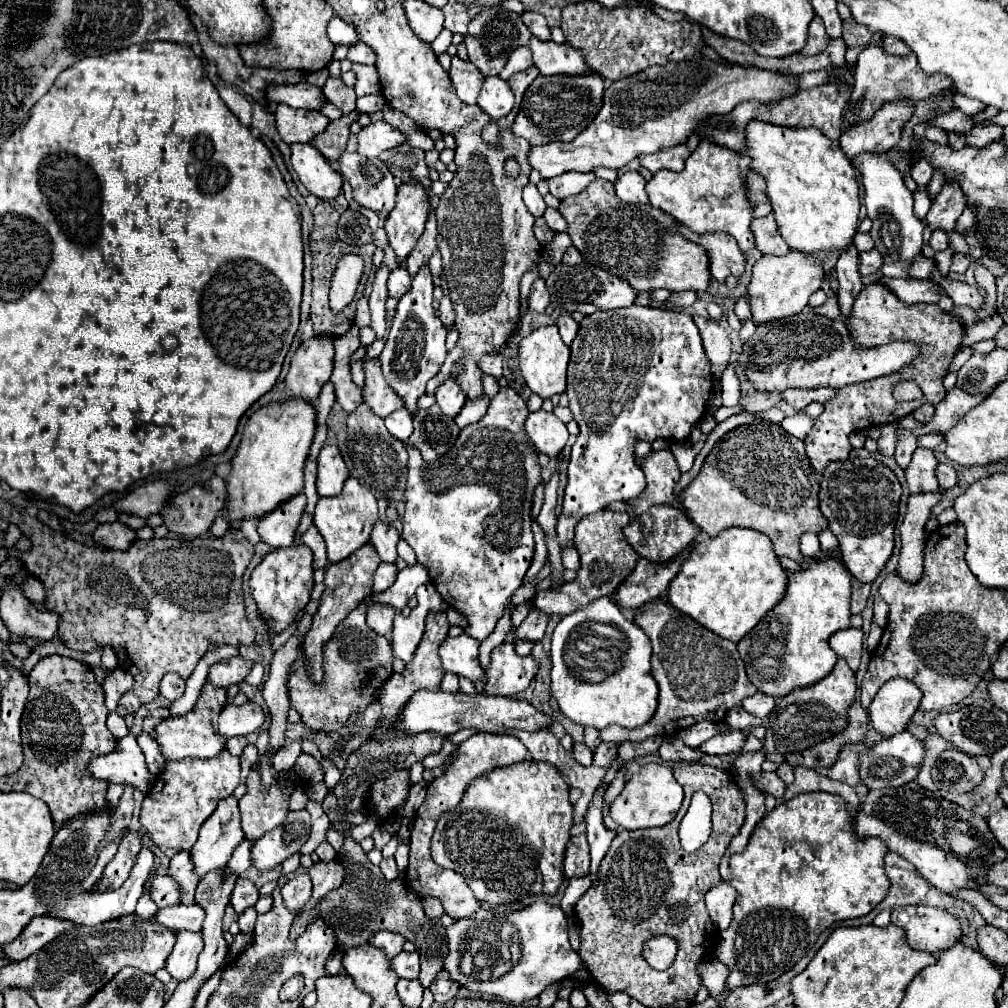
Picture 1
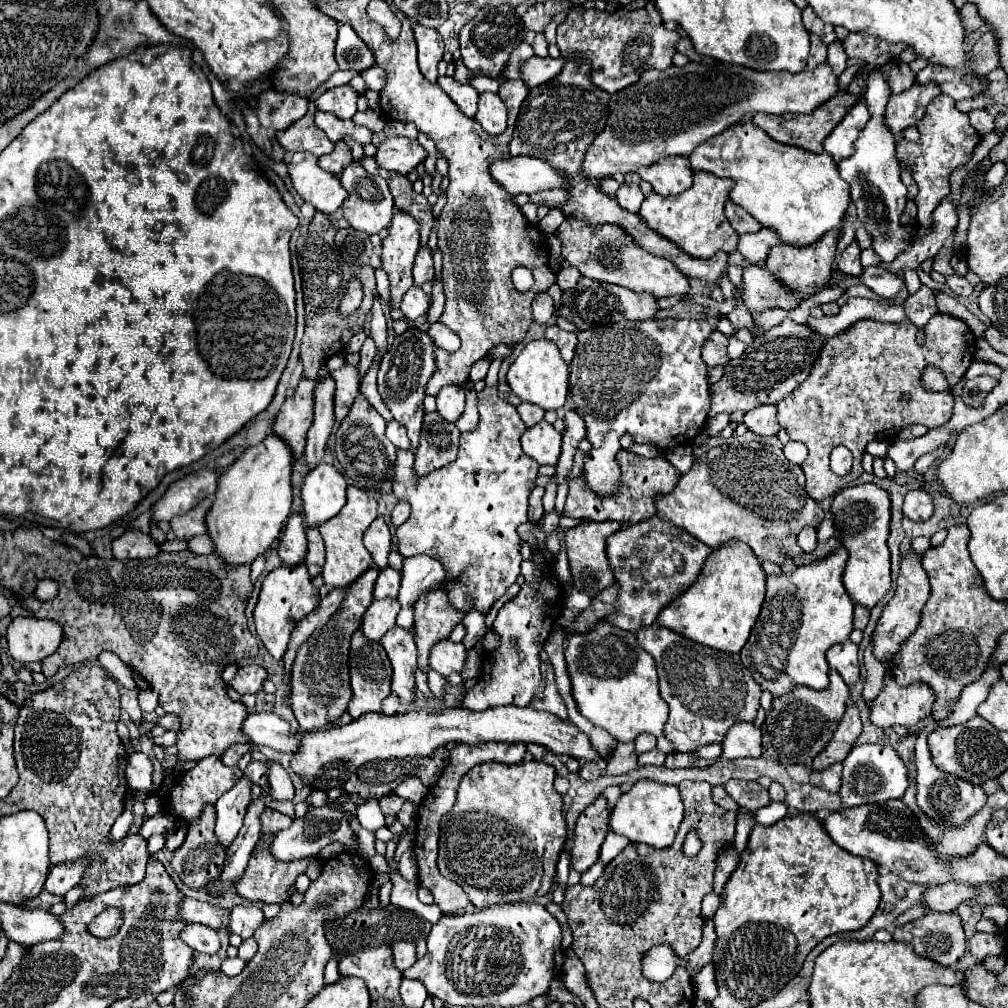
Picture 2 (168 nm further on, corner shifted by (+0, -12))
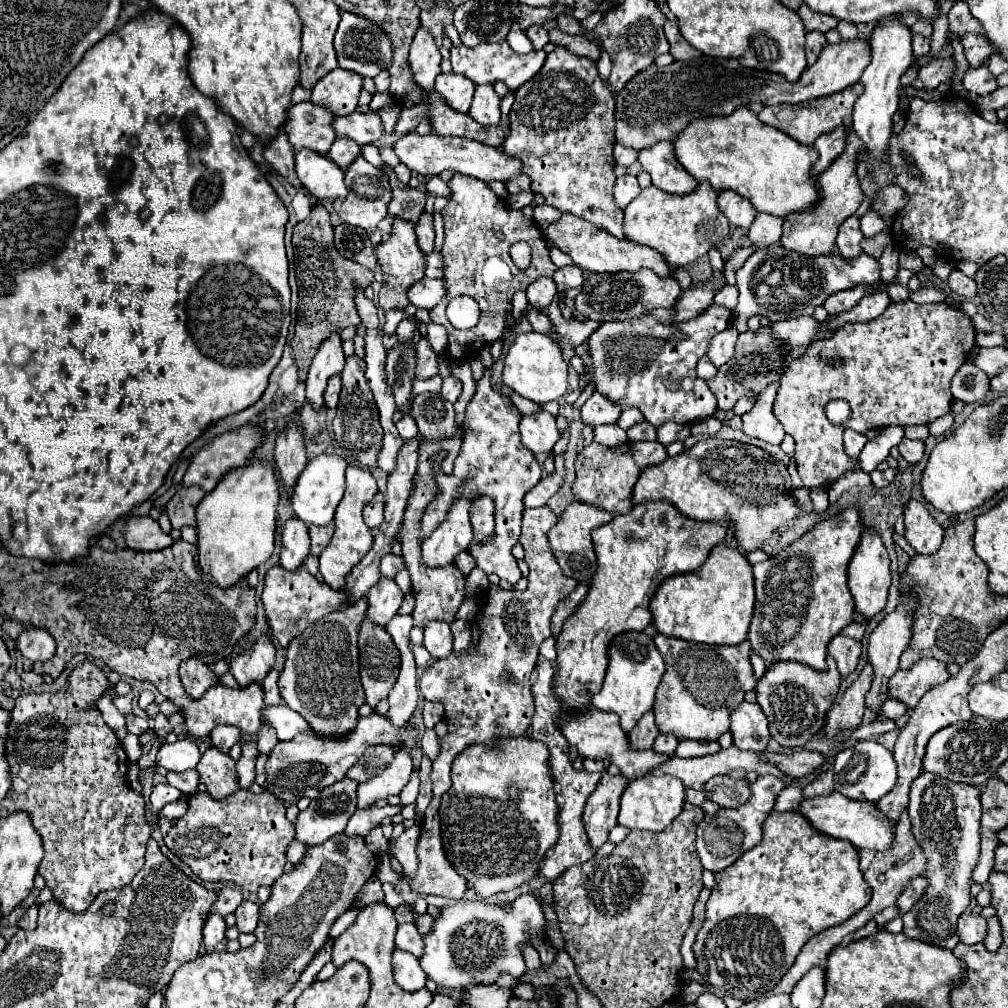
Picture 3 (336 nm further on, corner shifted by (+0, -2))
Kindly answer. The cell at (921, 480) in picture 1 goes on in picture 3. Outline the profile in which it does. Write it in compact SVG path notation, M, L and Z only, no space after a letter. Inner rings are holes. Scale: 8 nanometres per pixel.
M910 499L904 509L904 525L906 525L906 539L918 553L932 553L938 551L942 543L944 529L940 523L928 513L922 501Z

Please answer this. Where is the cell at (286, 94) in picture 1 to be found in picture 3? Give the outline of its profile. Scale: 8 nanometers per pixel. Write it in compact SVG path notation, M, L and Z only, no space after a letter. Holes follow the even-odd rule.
M354 111L352 115L336 117L332 121L332 129L336 131L336 135L346 135L346 137L354 139L356 143L364 145L364 143L374 143L376 139L380 139L382 121L380 121L378 113Z

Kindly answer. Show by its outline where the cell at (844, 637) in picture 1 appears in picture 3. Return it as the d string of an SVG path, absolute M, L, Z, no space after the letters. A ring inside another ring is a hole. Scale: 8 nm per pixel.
M836 635L828 643L828 653L834 657L840 675L848 677L856 669L860 659L860 641L846 635Z

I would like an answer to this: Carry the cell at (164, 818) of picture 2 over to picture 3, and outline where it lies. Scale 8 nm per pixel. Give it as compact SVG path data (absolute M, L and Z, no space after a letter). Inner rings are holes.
M174 801L174 803L166 803L162 807L162 813L168 817L168 819L180 819L184 813L186 813L186 803L184 801Z

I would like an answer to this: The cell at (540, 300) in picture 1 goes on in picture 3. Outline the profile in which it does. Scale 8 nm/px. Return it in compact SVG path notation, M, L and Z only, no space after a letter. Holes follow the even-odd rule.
M540 277L536 279L534 283L528 285L526 289L526 295L528 295L528 301L534 309L546 309L550 303L552 303L552 297L556 293L556 285L550 277Z

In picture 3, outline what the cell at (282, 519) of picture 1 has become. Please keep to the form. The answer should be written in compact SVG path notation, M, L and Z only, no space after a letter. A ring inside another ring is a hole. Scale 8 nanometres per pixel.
M288 519L282 529L282 553L280 553L280 565L288 571L294 571L302 565L302 561L308 557L310 551L310 537L308 527L300 519Z

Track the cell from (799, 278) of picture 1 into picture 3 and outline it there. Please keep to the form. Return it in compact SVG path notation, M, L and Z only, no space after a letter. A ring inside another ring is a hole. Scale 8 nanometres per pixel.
M848 129L844 153L818 177L822 199L816 205L816 209L808 209L804 213L792 213L784 219L782 237L780 237L782 247L788 247L788 249L808 255L808 257L832 253L832 247L834 247L836 235L838 235L838 227L842 225L842 221L846 221L858 209L858 205L864 199L864 193L860 191L860 185L856 179L856 147L860 147L860 141L856 139L856 135L852 135L852 129Z

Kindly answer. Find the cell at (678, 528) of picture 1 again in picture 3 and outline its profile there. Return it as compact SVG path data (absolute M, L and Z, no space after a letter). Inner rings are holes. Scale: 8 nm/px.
M668 501L640 503L630 513L616 515L610 523L592 531L592 541L594 541L594 549L598 557L598 569L592 579L588 599L580 603L574 615L568 617L568 623L564 623L562 633L556 637L558 671L554 675L554 691L562 699L566 709L584 711L584 707L590 705L590 693L596 693L602 687L602 679L608 667L606 647L612 635L618 635L620 631L644 631L652 623L650 601L656 589L660 587L660 583L672 575L694 573L698 567L702 567L712 547L726 541L726 531L728 531L728 525L722 525L722 523L692 521Z

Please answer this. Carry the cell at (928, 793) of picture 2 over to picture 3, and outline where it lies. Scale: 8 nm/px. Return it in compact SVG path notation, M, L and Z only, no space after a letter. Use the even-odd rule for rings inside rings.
M920 773L920 777L912 781L908 815L912 819L912 833L916 835L924 853L928 855L928 871L924 873L924 877L928 879L928 891L924 893L920 903L916 903L916 907L912 907L908 913L902 915L904 935L942 949L954 949L956 943L960 941L956 923L970 903L970 877L980 853L980 815L982 815L980 789L966 783L954 783L934 773Z

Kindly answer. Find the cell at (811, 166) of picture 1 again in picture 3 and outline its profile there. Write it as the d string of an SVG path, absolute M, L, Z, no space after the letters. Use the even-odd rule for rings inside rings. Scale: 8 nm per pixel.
M738 107L728 117L694 119L674 141L674 151L678 161L696 181L710 181L716 191L732 189L746 197L756 211L768 211L784 219L790 213L812 209L820 201L818 179L812 177L812 167L816 163L818 151L814 147L804 147L802 143L796 143L796 139L784 135L770 125L764 125L758 115L752 113L748 107Z

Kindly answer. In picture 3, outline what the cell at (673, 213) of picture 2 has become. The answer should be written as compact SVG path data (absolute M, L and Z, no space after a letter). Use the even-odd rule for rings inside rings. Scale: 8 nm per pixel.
M702 181L692 193L686 195L664 193L652 185L642 189L638 199L624 209L624 233L630 241L660 251L676 269L692 263L700 255L706 255L710 247L716 247L722 239L726 239L730 233L730 223L718 209L718 193L708 181Z

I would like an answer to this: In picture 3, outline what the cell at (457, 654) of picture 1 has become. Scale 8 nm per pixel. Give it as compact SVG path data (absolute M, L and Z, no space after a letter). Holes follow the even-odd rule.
M430 623L424 629L424 647L434 659L444 659L452 653L452 631L446 623Z

